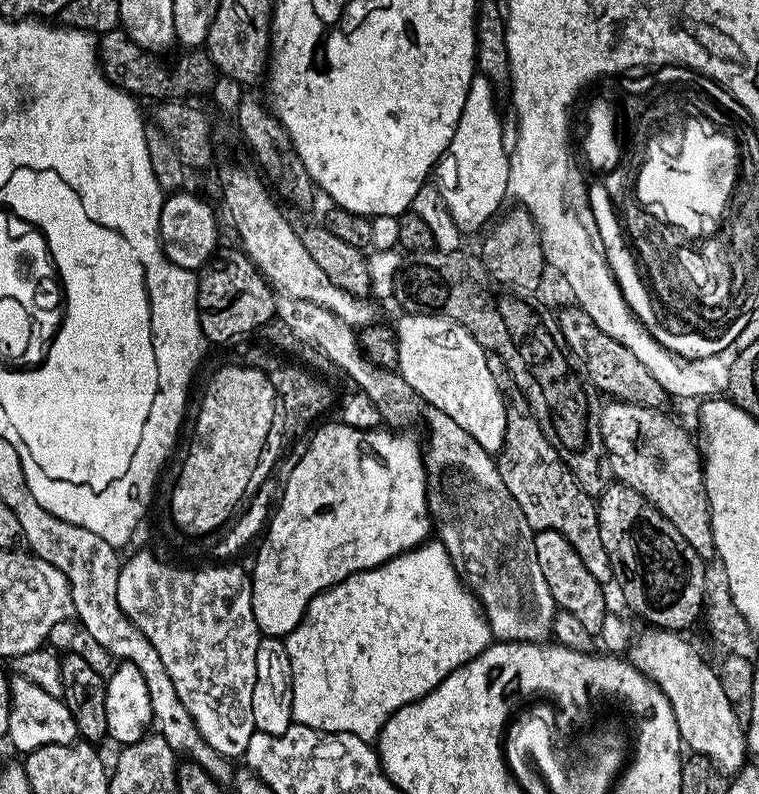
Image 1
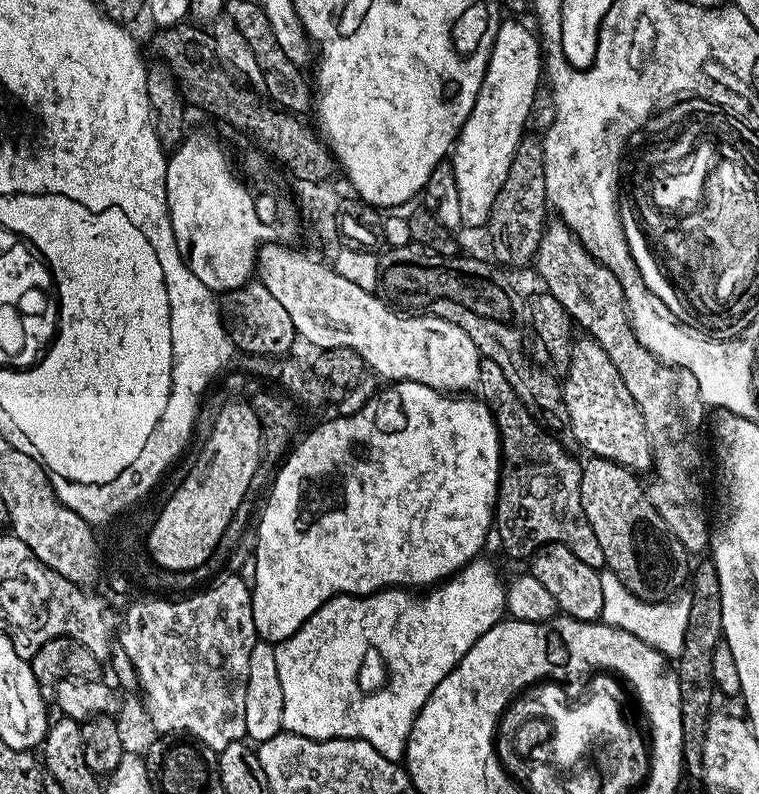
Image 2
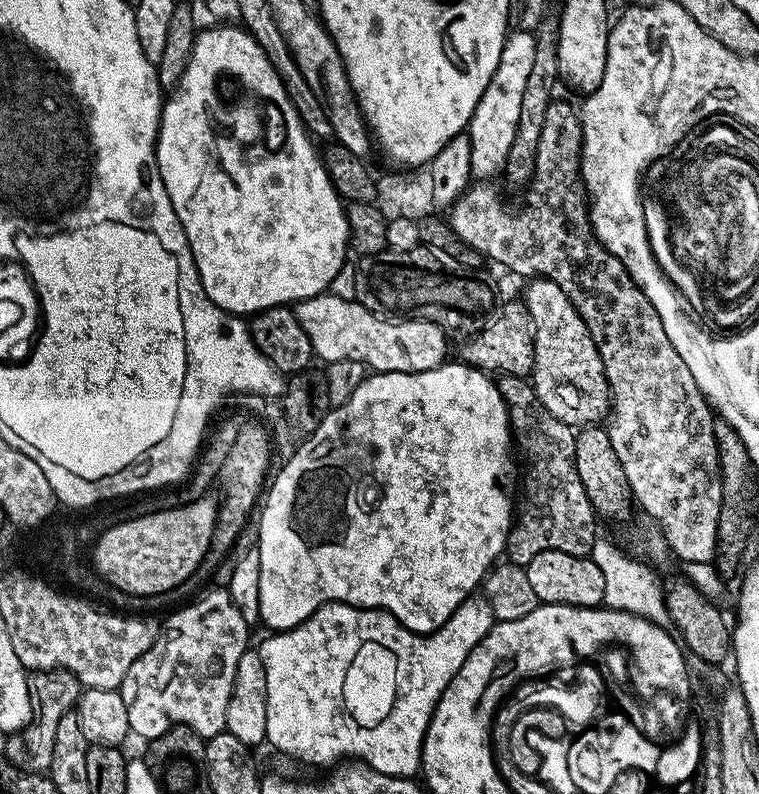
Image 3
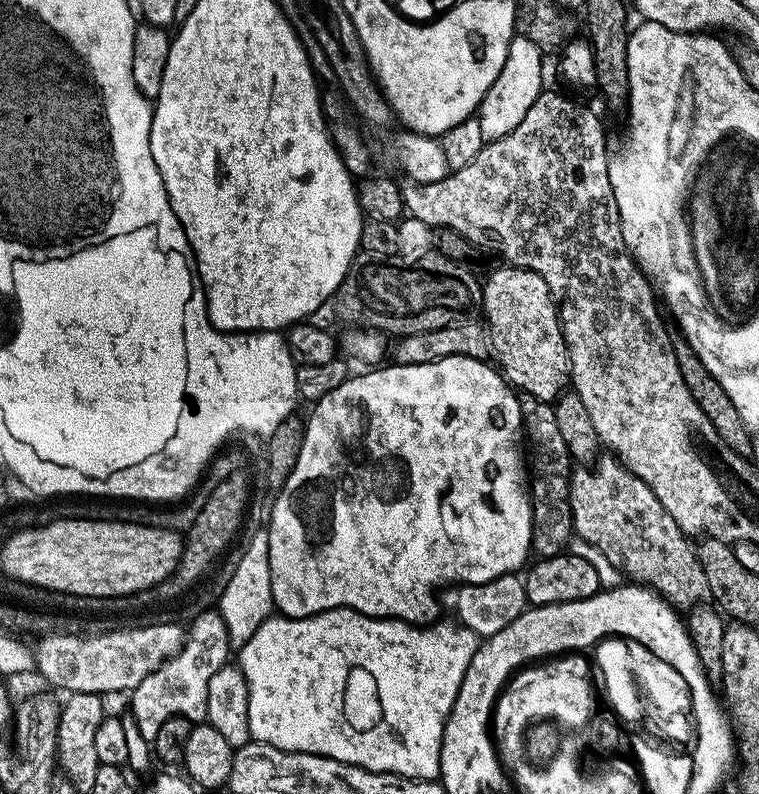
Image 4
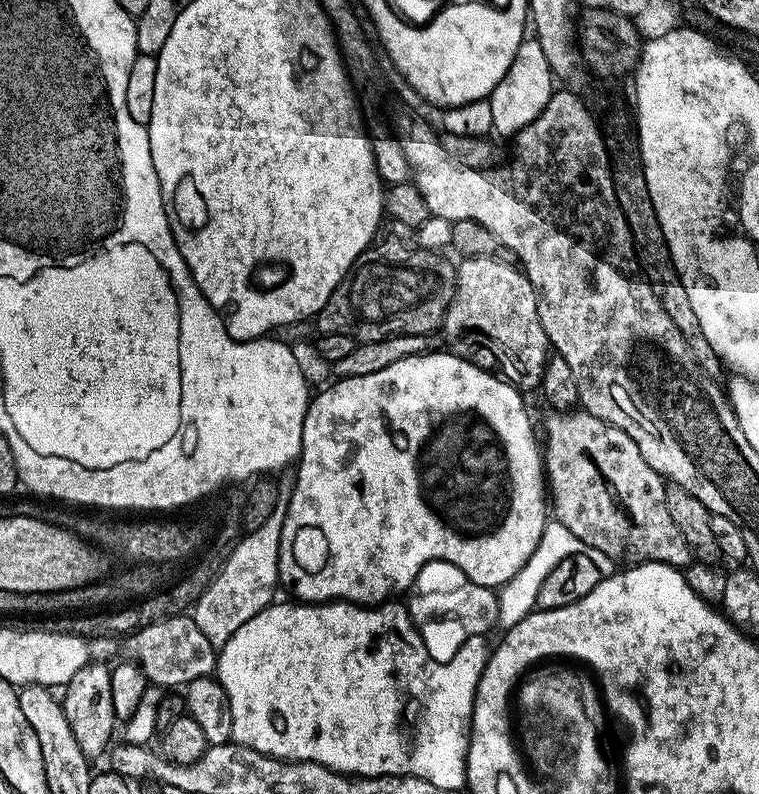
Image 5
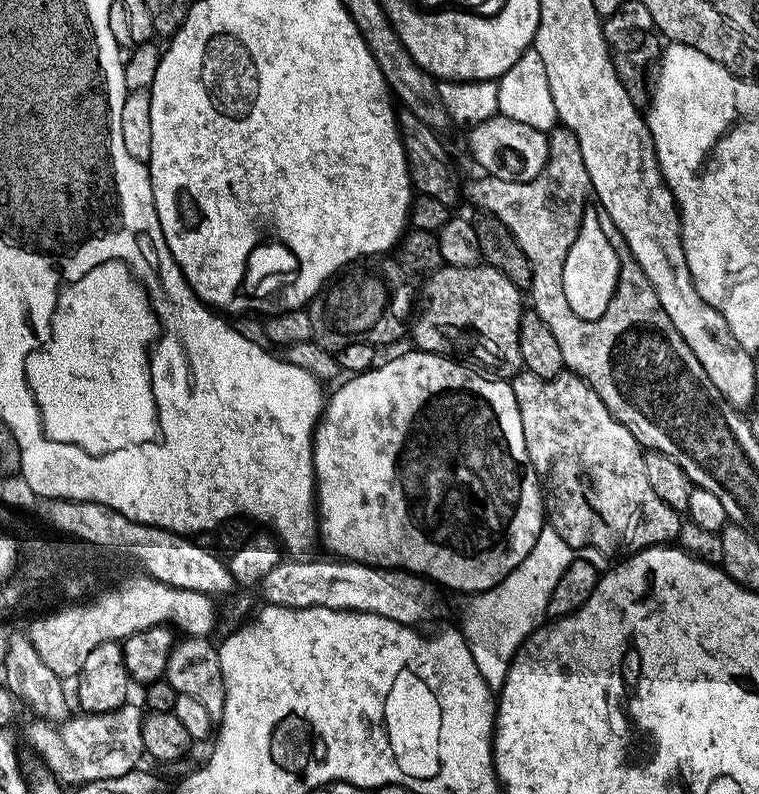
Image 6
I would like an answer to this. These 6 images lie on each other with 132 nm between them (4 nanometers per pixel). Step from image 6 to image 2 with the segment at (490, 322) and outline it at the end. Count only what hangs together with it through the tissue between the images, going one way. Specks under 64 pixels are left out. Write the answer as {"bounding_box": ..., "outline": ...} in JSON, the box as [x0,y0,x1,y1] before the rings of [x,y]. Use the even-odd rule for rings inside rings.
{"bounding_box":[562,336,653,474],"outline":[[[582,336],[571,345],[568,352],[570,364],[568,374],[562,382],[563,400],[566,402],[568,425],[571,436],[586,449],[589,455],[604,457],[614,461],[624,468],[629,468],[637,474],[653,469],[652,447],[650,446],[649,434],[646,430],[645,419],[642,416],[638,404],[630,395],[622,374],[615,369],[614,362],[610,361],[609,355],[602,350],[601,346],[593,337]]]}

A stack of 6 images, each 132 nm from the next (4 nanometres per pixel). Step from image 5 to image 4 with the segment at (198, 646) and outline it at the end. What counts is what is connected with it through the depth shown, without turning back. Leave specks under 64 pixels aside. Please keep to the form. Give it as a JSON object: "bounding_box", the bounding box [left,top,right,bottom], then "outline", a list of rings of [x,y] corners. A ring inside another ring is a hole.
{"bounding_box":[34,624,186,694],"outline":[[[144,624],[141,628],[120,628],[117,632],[100,632],[97,636],[93,634],[72,635],[70,633],[53,632],[51,635],[41,635],[34,644],[34,666],[40,670],[41,674],[53,684],[51,687],[64,688],[65,693],[69,692],[98,692],[109,694],[108,692],[127,693],[133,688],[137,688],[158,666],[170,659],[174,654],[180,652],[180,647],[184,645],[186,635],[183,627],[176,624]]]}

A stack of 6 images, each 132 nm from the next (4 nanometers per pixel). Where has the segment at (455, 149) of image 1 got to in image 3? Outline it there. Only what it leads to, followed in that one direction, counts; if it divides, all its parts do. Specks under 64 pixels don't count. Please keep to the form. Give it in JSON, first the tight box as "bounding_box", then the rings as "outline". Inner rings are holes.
{"bounding_box":[466,30,536,178],"outline":[[[512,30],[504,37],[502,58],[498,58],[498,70],[494,70],[466,129],[466,135],[470,138],[470,166],[473,177],[496,178],[492,176],[499,177],[503,173],[506,154],[510,154],[510,146],[514,142],[518,114],[522,111],[522,93],[526,91],[526,81],[530,79],[535,45],[536,38],[531,32]]]}

